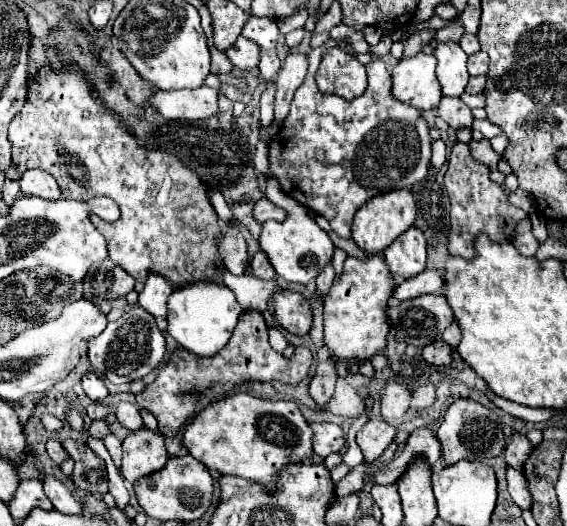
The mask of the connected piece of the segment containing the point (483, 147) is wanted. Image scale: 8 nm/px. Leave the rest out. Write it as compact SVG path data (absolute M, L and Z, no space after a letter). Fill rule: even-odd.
M489 139L471 141L471 143L469 143L469 149L471 149L471 155L473 155L473 159L477 159L477 163L483 163L483 165L487 165L489 169L497 169L497 161L501 159L501 155L493 151L493 147L491 147Z

